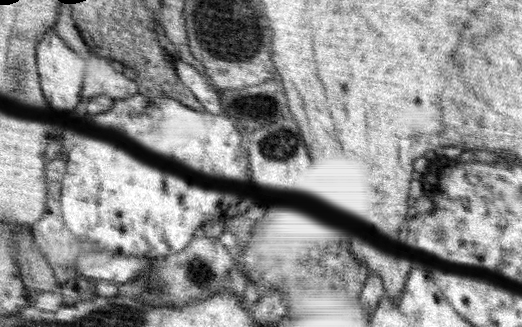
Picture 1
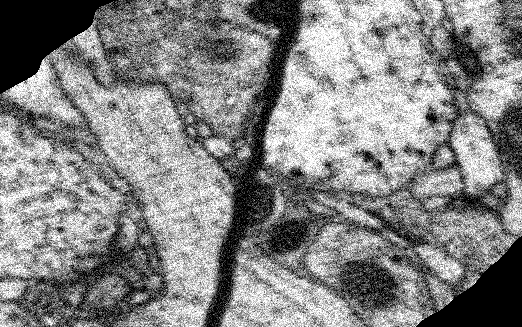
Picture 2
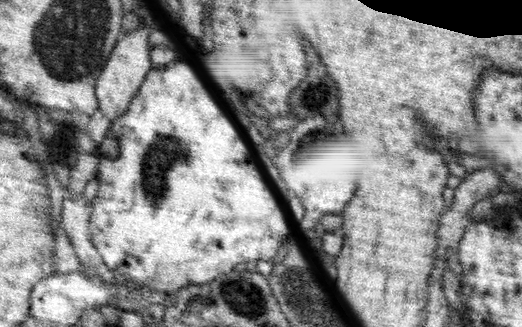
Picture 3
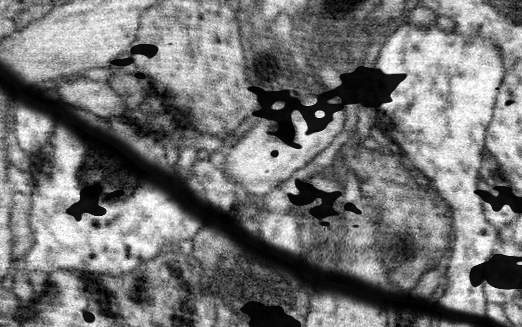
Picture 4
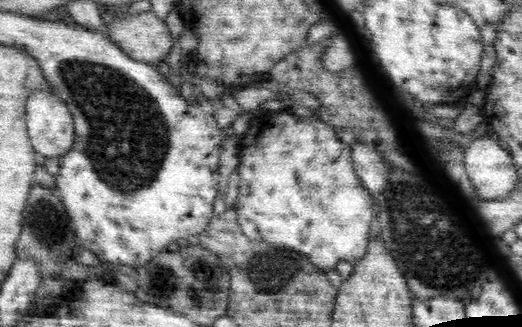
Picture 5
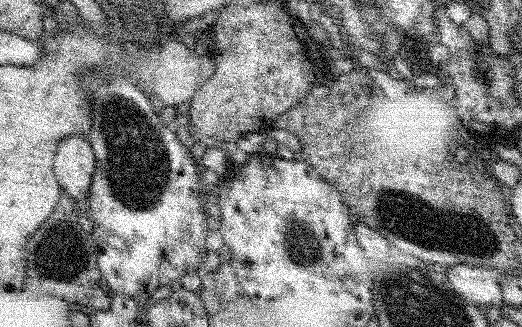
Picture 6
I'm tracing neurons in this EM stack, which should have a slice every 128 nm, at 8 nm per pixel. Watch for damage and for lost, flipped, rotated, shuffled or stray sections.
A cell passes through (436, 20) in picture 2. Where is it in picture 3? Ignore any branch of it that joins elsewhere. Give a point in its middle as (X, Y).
(78, 210)

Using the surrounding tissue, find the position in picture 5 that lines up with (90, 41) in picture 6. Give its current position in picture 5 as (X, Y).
(66, 13)

